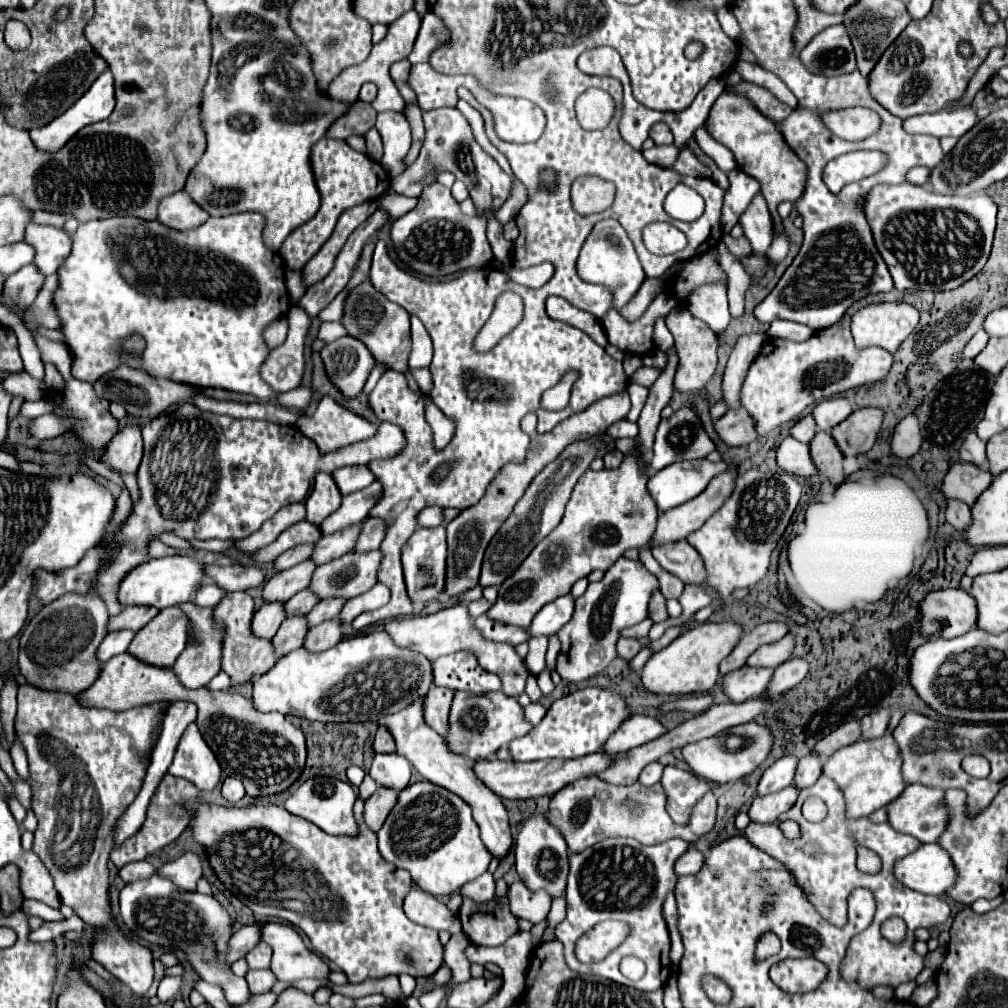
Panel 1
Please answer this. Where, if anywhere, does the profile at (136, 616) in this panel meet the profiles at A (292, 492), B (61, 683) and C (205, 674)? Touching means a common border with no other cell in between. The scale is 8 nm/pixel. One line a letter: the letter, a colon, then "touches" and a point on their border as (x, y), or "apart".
A: touches (117, 613)
B: touches (106, 624)
C: apart

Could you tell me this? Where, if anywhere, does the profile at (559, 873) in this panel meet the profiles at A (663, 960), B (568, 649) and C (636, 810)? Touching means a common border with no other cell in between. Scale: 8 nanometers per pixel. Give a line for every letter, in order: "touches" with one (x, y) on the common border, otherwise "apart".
A: touches (567, 875)
B: apart
C: touches (560, 833)

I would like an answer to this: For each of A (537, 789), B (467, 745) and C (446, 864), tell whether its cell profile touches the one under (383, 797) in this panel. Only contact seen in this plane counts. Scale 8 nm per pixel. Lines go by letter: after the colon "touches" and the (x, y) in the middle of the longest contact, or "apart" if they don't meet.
A: apart
B: apart
C: touches (388, 812)

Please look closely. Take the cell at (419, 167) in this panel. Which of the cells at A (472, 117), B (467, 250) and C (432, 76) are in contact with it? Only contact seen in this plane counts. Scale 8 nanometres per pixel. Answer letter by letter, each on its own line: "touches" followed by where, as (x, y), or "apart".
A: touches (478, 143)
B: touches (486, 235)
C: touches (438, 108)

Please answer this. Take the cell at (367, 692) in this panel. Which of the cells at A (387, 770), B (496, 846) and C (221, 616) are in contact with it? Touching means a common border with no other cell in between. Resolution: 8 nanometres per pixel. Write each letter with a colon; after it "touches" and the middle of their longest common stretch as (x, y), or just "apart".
A: apart
B: touches (400, 709)
C: touches (266, 670)

